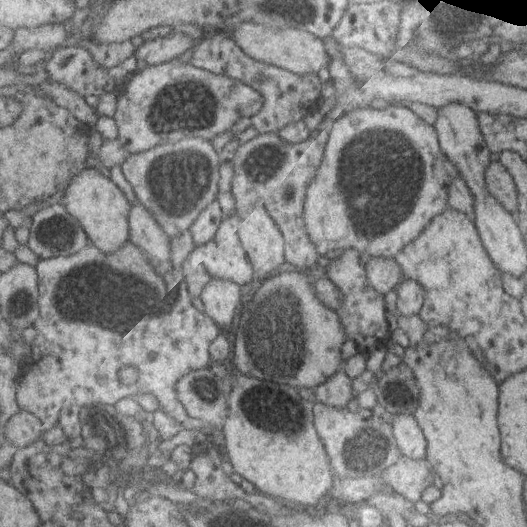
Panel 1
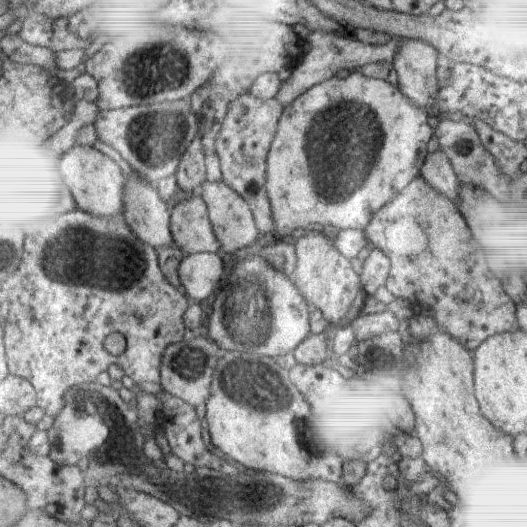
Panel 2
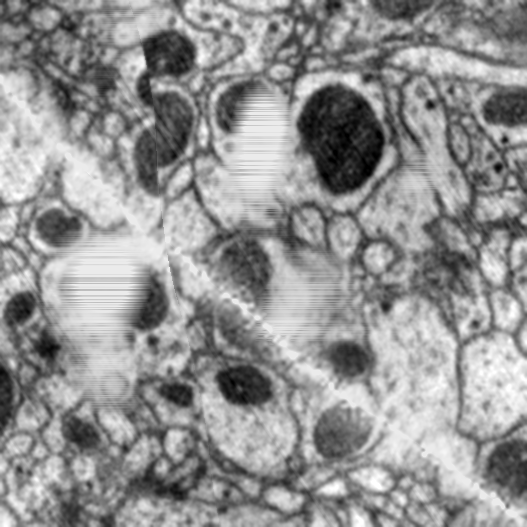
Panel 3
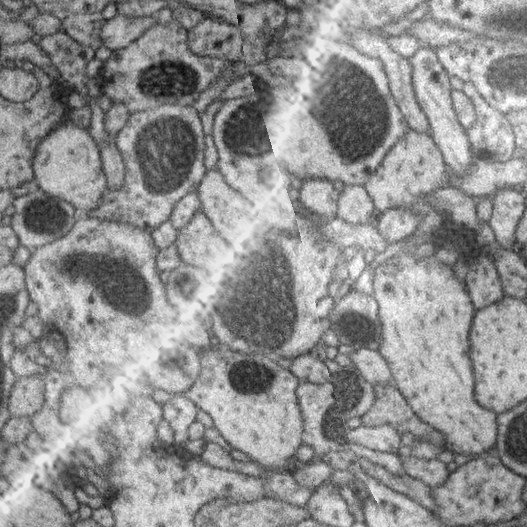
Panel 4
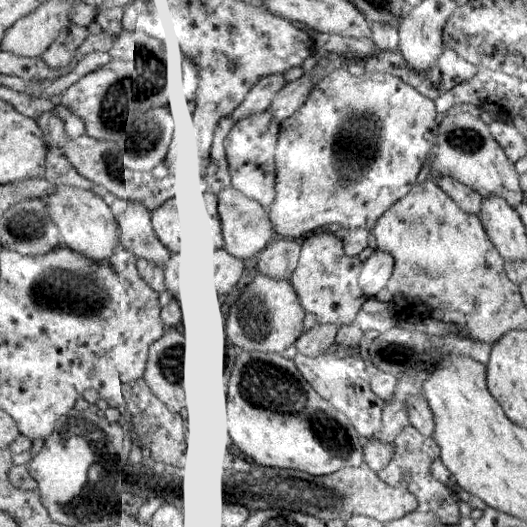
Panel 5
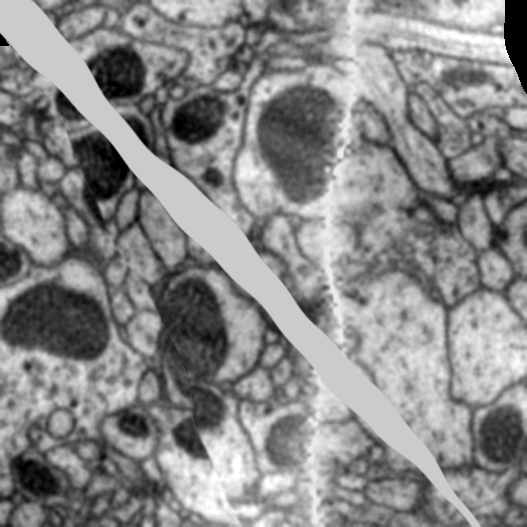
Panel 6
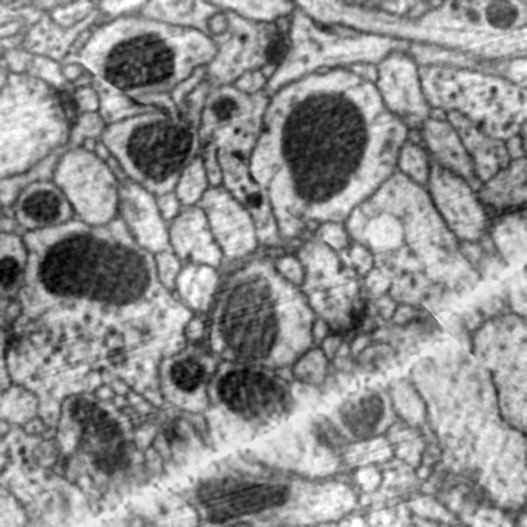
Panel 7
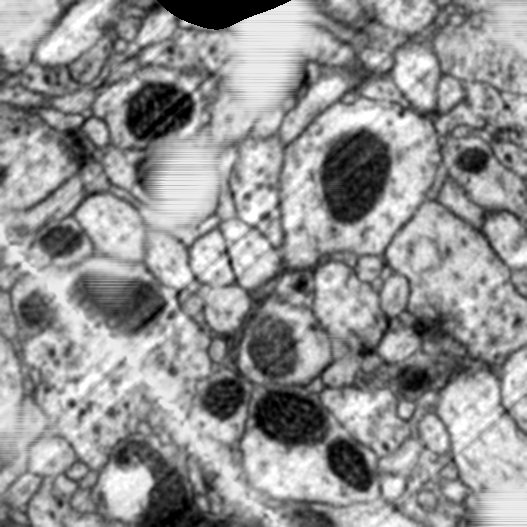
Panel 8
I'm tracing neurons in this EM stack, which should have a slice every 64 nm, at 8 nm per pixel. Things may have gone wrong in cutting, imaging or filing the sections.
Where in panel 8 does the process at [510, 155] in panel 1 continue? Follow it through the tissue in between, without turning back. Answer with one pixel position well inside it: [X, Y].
[519, 159]

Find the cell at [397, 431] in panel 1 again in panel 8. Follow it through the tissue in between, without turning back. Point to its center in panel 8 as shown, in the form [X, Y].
[436, 434]

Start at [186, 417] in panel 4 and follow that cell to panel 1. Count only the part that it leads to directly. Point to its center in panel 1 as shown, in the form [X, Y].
[105, 320]

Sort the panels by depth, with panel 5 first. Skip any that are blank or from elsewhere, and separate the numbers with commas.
5, 8, 2, 7, 1, 6, 3, 4

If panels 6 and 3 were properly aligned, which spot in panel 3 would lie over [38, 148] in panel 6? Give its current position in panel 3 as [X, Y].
[94, 103]

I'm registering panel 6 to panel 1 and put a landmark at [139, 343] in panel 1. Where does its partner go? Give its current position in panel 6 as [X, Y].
[70, 390]

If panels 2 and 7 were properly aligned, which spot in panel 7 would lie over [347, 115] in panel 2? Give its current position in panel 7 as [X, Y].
[328, 113]

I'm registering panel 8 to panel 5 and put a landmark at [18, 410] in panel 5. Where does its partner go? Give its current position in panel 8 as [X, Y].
[77, 436]

